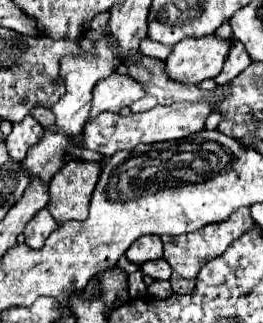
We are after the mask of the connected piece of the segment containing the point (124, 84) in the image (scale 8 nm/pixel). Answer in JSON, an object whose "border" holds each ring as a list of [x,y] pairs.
{"border":[[[113,72],[111,76],[107,76],[95,84],[89,120],[95,120],[101,112],[119,112],[121,108],[129,106],[131,102],[135,102],[143,96],[145,96],[145,90],[141,88],[141,84],[137,84],[129,76],[121,76],[117,72]]]}

